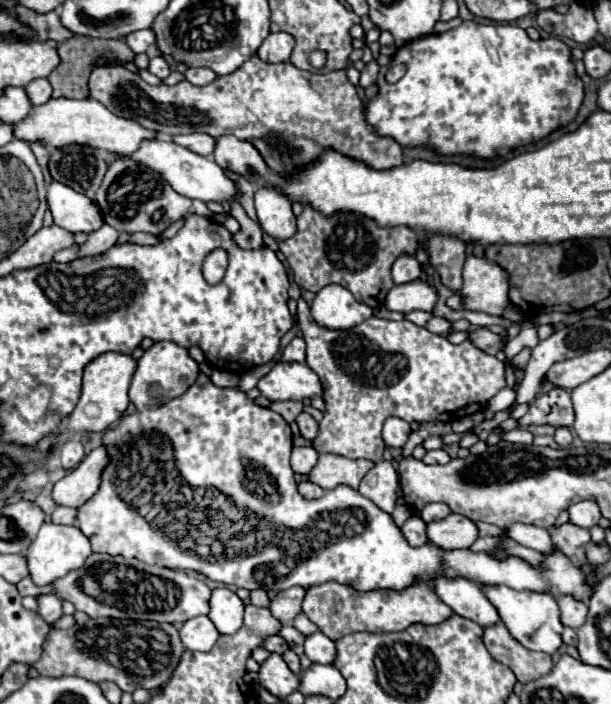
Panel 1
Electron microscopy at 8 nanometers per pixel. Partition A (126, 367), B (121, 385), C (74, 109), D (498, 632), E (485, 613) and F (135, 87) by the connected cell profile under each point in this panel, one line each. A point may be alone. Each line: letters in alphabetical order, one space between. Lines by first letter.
A B
C
D
E
F

